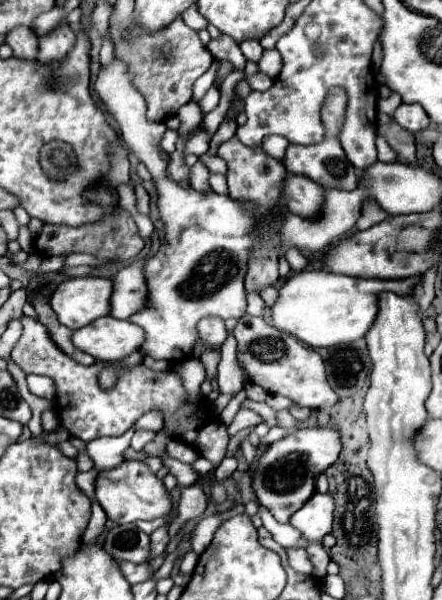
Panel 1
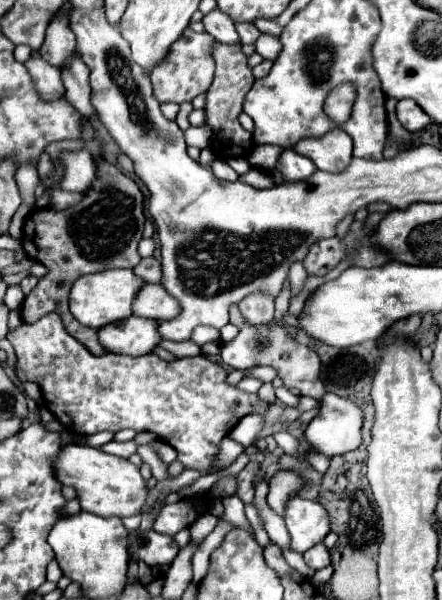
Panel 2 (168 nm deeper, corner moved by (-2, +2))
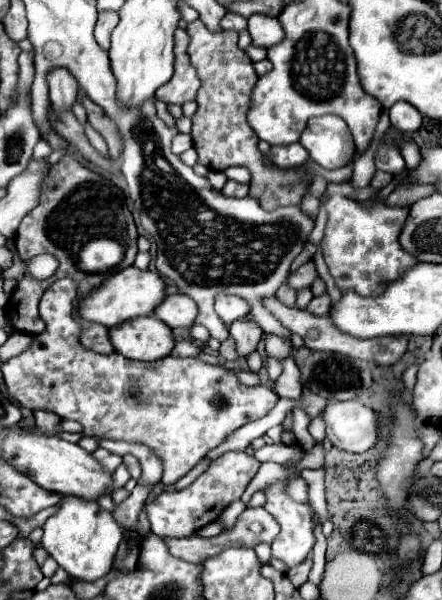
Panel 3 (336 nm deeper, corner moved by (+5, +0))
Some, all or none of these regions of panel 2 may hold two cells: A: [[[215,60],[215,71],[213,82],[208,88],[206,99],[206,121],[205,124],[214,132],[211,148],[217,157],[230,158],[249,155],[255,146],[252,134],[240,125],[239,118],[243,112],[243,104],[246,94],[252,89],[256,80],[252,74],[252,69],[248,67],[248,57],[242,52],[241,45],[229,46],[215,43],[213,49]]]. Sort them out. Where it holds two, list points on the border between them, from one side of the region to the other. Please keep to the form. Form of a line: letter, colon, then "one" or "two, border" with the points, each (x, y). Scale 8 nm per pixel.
A: one

